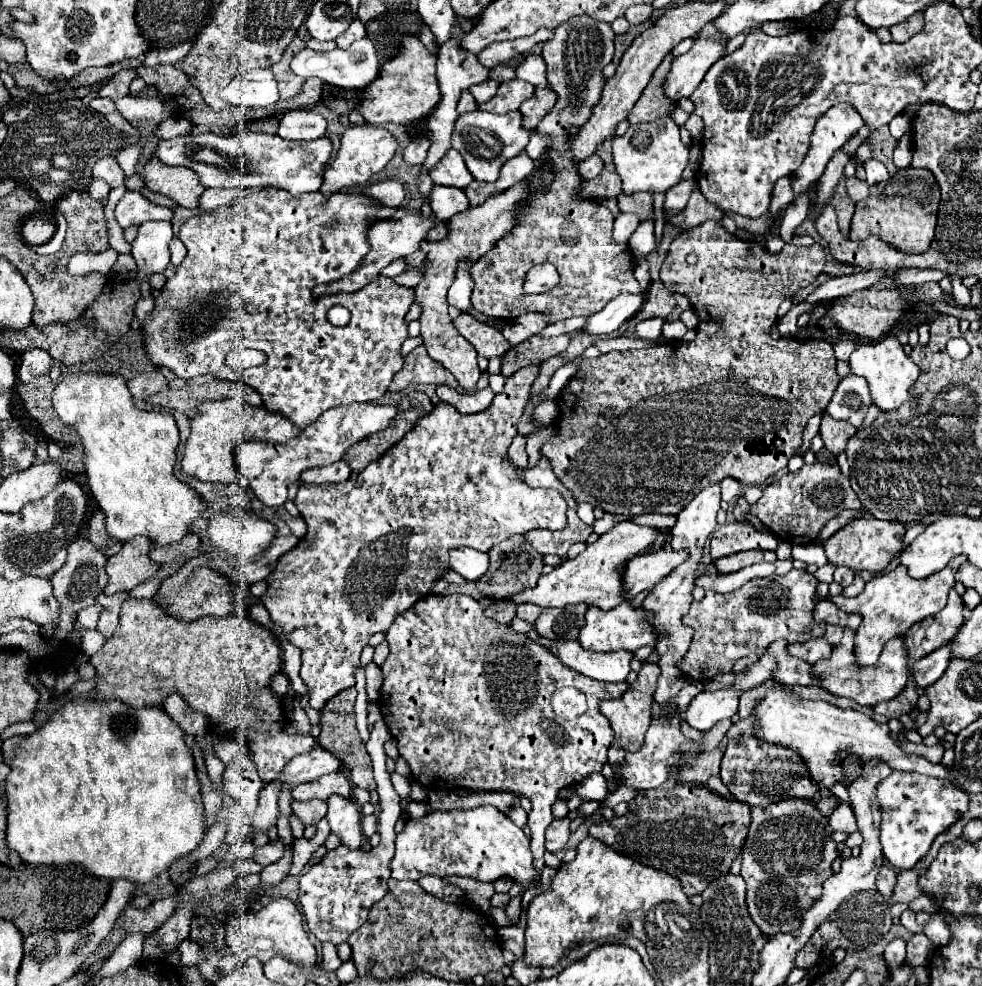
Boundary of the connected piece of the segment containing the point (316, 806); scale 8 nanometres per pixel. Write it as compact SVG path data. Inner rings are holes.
M310 800L310 802L292 802L292 812L300 818L304 826L318 824L326 816L326 802L322 800Z

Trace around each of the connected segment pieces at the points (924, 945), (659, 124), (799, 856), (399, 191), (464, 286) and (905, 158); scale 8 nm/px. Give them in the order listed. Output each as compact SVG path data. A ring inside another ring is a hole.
M924 934L914 935L906 946L906 962L912 966L926 966L928 958L932 954L932 943Z
M672 118L630 126L624 136L612 138L612 154L626 194L666 192L682 180L682 172L688 166L688 146L680 142L680 128Z
M788 798L766 808L752 808L752 824L742 850L742 878L746 880L748 912L762 934L772 936L774 932L790 932L790 928L798 926L802 912L822 890L822 880L832 876L830 864L838 852L836 844L830 840L830 834L832 830L828 828L828 818L822 816L810 800Z
M382 180L362 188L362 194L380 200L384 206L400 206L404 200L404 184L394 180Z
M462 260L458 264L458 270L456 270L454 284L448 290L448 304L456 306L462 312L468 312L472 308L470 294L472 294L472 288L474 288L474 280L470 276L470 268L472 268L472 264L468 260Z
M904 134L904 138L900 138L900 144L894 150L894 164L896 164L896 168L908 168L910 160L912 160L910 134Z

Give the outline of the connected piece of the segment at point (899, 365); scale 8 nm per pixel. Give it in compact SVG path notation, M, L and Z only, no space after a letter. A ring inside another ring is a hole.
M890 334L884 336L882 342L860 342L850 356L850 366L854 374L864 376L868 380L874 404L886 412L900 408L900 404L906 400L908 388L920 376L918 364L904 352L904 346L898 342L898 338Z

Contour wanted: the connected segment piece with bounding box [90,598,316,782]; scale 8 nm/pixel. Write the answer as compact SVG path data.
M128 598L120 608L120 624L110 636L110 640L90 656L90 664L96 668L100 678L94 698L120 700L132 708L162 706L170 694L180 694L184 702L210 718L211 733L235 740L258 766L258 774L264 782L274 780L274 776L286 766L286 762L298 754L310 752L316 744L312 736L288 736L284 732L286 718L282 702L270 690L270 678L280 672L280 648L276 638L268 628L254 624L246 616L228 614L224 618L206 616L196 622L182 622L166 616L152 600Z

